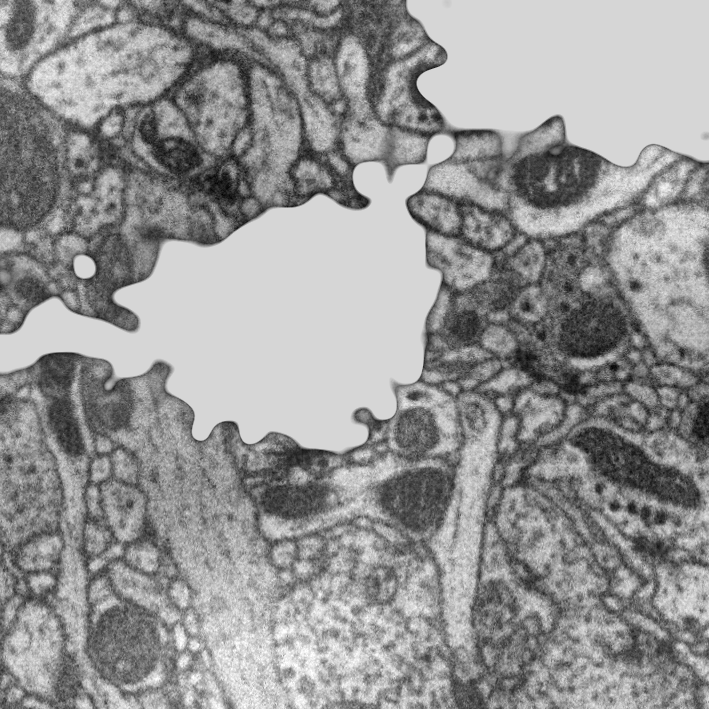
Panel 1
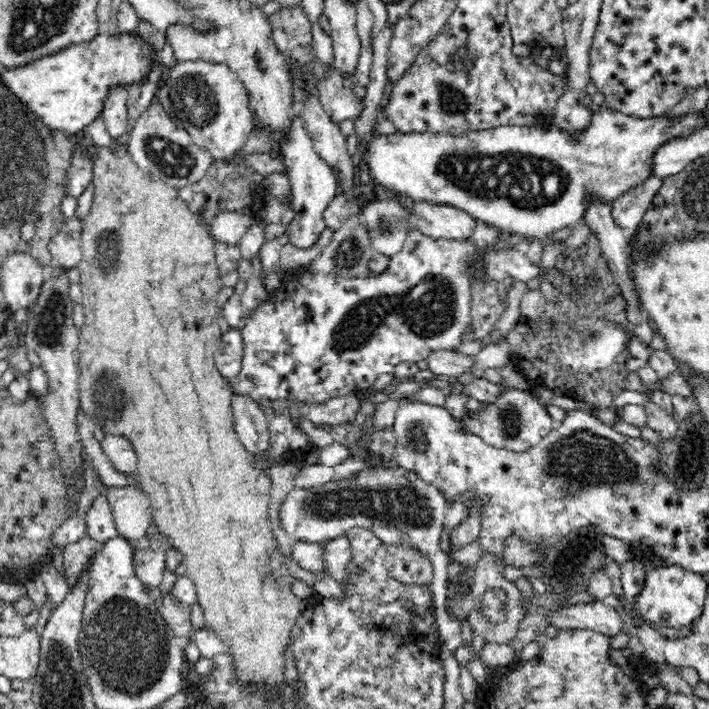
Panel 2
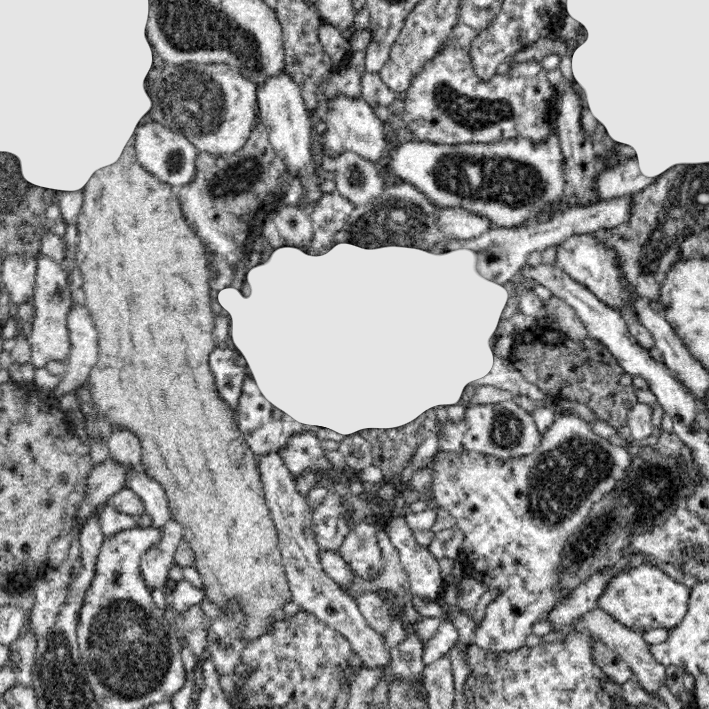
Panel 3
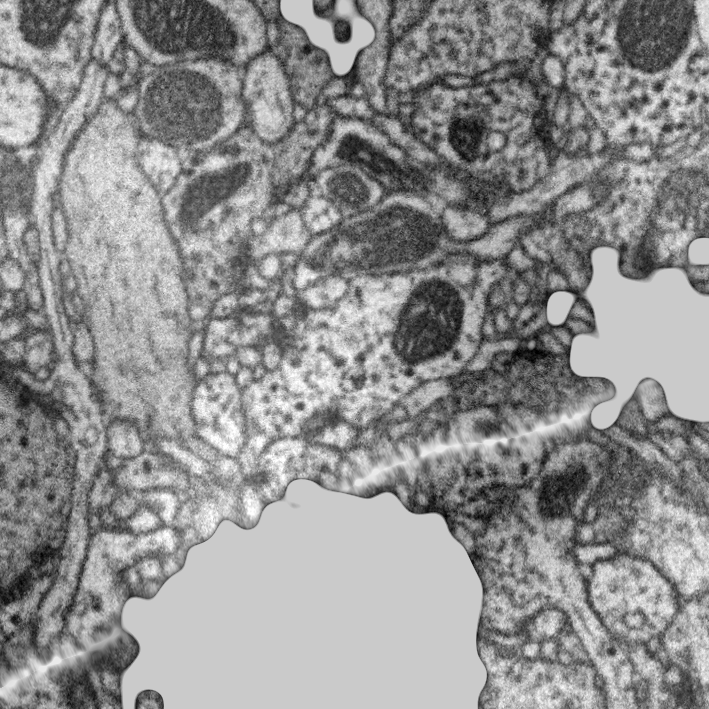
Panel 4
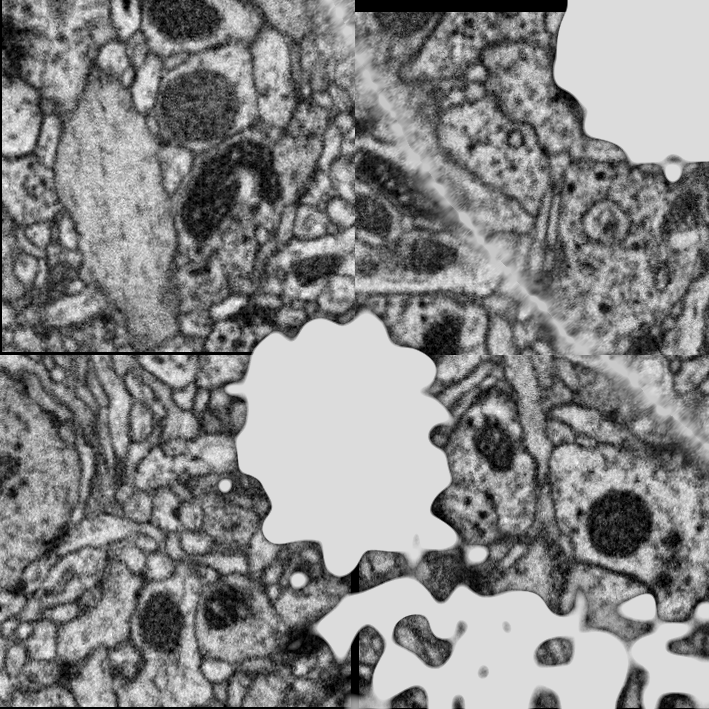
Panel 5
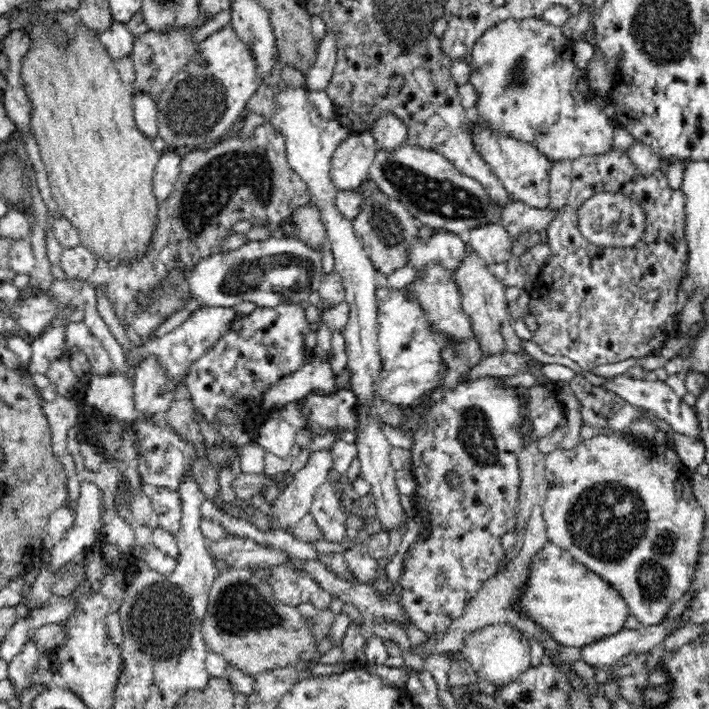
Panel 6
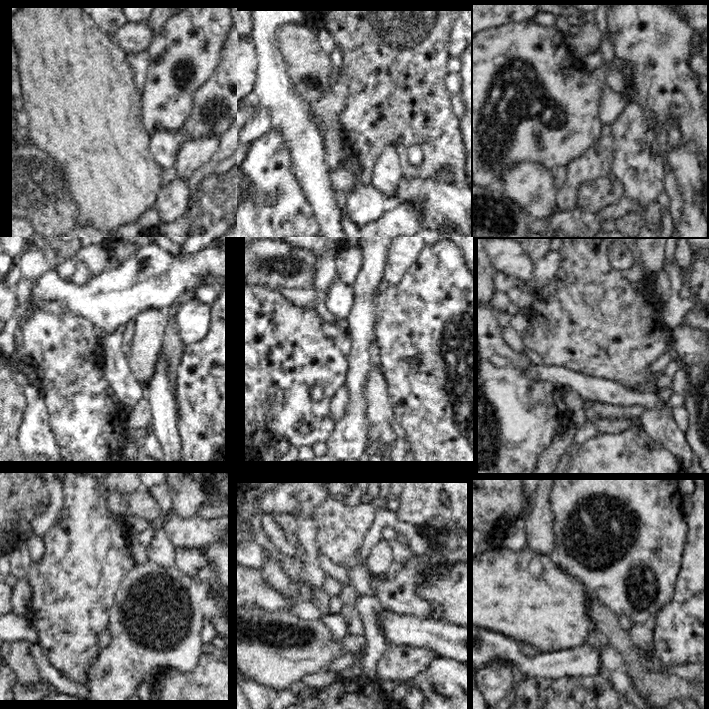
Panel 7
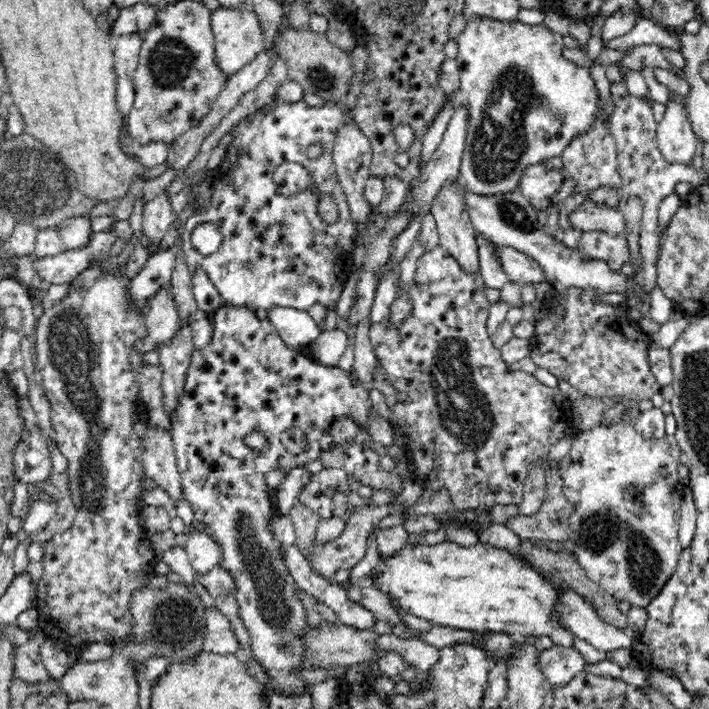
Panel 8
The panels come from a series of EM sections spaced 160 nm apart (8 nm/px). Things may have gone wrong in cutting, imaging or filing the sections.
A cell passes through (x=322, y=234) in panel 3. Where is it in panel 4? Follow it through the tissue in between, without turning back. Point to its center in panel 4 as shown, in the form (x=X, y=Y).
(x=320, y=214)

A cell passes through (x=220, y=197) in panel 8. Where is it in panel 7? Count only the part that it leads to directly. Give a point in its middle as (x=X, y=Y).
(x=286, y=233)

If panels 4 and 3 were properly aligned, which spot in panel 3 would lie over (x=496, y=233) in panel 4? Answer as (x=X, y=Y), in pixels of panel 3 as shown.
(x=504, y=229)

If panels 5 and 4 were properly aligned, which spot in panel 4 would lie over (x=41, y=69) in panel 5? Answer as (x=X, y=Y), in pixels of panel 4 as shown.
(x=27, y=70)

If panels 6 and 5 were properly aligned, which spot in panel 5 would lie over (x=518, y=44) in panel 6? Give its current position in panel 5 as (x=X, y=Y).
(x=512, y=50)

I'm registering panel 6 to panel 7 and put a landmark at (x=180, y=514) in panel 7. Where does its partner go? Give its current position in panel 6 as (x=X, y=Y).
(x=189, y=523)

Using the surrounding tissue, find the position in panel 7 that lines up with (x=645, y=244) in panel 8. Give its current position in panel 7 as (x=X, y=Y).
(x=650, y=246)

